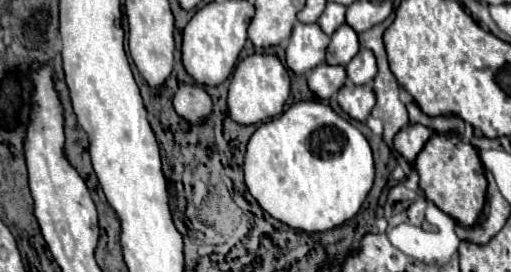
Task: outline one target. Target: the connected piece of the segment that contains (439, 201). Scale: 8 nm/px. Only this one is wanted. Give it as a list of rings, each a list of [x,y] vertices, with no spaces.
[[[433,134],[413,166],[421,178],[419,188],[425,192],[425,198],[429,202],[433,202],[437,208],[441,208],[447,216],[457,220],[461,226],[477,224],[485,208],[487,178],[479,154],[471,144],[463,144],[457,136]]]

